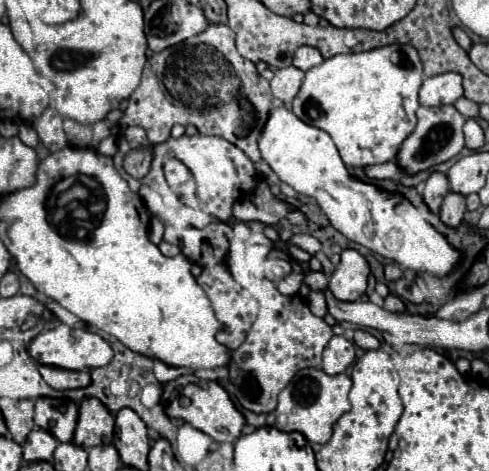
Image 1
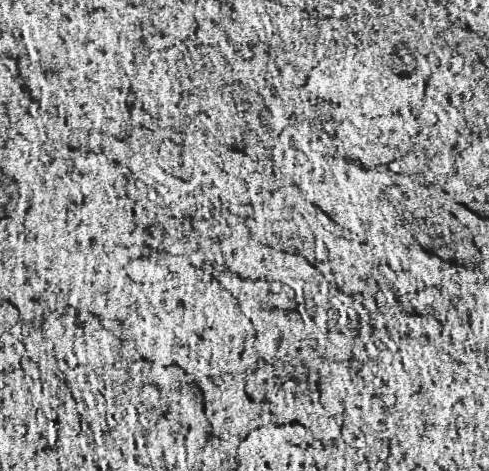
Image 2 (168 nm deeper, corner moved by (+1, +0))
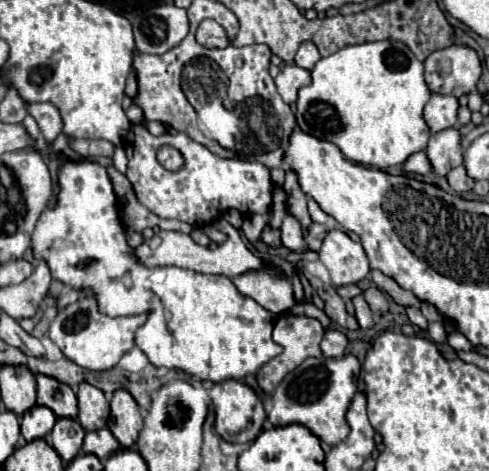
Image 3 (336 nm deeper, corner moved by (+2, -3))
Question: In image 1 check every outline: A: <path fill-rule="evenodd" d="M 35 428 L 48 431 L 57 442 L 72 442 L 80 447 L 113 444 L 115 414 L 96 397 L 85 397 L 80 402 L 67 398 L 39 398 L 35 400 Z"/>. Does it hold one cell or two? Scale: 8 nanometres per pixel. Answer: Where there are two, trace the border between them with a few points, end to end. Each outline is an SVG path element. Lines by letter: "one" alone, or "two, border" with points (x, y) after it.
A: two, border (77, 402), (78, 416), (71, 441)

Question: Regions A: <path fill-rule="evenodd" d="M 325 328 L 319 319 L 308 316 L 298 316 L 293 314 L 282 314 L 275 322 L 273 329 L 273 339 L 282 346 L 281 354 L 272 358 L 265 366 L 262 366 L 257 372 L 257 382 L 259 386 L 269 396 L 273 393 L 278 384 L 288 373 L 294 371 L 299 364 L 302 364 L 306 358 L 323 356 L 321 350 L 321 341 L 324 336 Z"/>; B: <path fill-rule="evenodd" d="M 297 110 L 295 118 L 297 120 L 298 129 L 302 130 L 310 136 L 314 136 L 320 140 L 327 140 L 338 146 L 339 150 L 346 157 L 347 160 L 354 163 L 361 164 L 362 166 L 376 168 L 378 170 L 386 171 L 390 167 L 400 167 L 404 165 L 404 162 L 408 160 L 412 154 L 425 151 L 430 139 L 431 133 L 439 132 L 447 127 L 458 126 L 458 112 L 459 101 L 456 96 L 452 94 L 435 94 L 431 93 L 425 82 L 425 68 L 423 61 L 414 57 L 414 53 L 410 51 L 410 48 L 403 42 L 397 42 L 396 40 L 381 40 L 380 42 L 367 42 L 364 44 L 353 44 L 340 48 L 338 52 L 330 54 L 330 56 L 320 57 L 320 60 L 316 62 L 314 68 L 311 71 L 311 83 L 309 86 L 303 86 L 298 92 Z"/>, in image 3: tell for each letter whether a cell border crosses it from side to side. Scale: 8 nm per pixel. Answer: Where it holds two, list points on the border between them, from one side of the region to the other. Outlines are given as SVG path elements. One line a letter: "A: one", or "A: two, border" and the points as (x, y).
A: one
B: two, border (431, 93), (422, 111), (423, 118), (431, 132)

